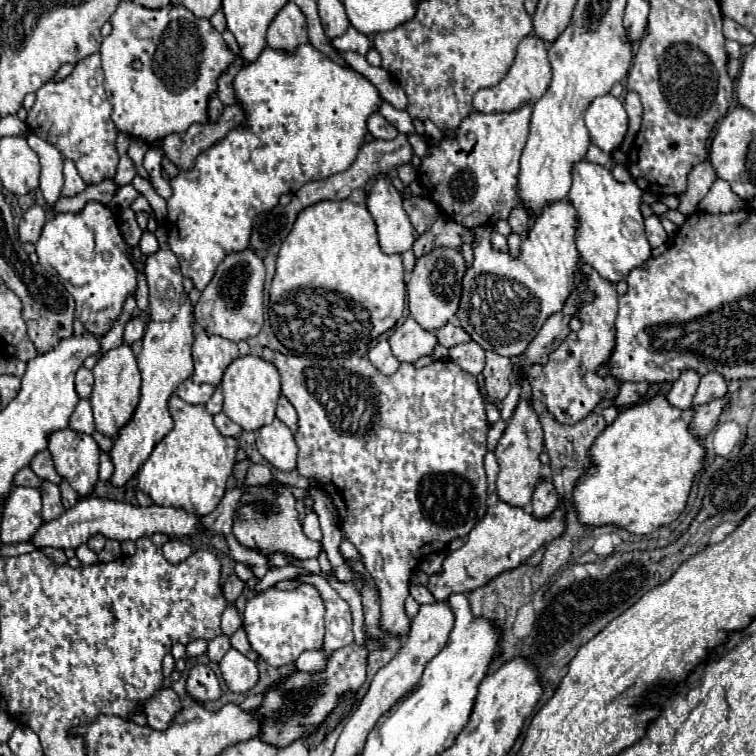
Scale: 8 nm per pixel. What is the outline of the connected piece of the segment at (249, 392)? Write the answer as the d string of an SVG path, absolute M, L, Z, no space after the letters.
M242 355L234 359L224 371L220 389L224 393L224 413L244 431L256 431L274 419L276 401L280 397L280 373L270 361L262 357Z

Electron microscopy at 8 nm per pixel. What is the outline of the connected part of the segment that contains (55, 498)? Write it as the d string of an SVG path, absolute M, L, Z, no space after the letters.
M42 481L40 493L42 493L42 519L52 521L52 519L60 517L64 513L64 507L60 501L58 485L54 485L50 481Z

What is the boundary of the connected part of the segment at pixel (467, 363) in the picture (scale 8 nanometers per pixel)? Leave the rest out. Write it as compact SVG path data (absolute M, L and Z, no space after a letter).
M474 341L468 343L460 343L448 349L450 359L464 371L478 375L484 369L484 349L480 349L480 345L476 345Z

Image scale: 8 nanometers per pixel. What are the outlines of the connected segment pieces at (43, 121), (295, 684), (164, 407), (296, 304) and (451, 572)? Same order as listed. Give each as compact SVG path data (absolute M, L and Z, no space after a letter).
M92 53L74 65L74 71L60 83L46 83L36 91L36 103L28 111L26 125L32 133L56 145L64 159L74 161L86 185L112 179L118 167L116 125L110 119L110 103L102 87L100 55Z
M352 643L332 653L328 667L322 673L310 675L310 673L294 671L292 675L286 677L284 683L270 687L266 691L266 697L258 707L258 713L264 715L260 739L276 747L286 747L292 741L306 737L336 707L338 697L346 691L358 691L364 679L366 679L366 643L362 647Z
M159 225L155 235L160 243L160 247L158 247L156 253L150 253L146 257L146 263L144 263L144 273L146 273L148 287L150 287L150 317L152 317L152 321L148 321L148 325L146 325L146 333L144 333L144 339L142 339L142 351L138 355L138 369L142 373L142 393L140 393L140 403L138 403L132 419L124 427L118 429L118 437L114 439L112 449L108 451L108 455L112 459L112 465L114 465L114 473L110 477L110 483L114 487L126 485L126 481L132 479L132 475L144 465L144 461L152 453L154 445L158 441L162 441L166 437L166 433L172 429L174 421L172 421L172 417L168 413L168 397L176 391L180 381L184 381L184 379L188 379L192 375L192 355L190 355L190 349L192 349L192 337L194 337L194 329L192 329L192 325L194 325L194 311L192 311L190 299L186 297L184 287L182 287L180 263L176 261L176 255L168 249L168 237L164 226Z
M320 201L306 207L290 235L284 239L276 275L270 287L270 327L278 341L296 353L340 355L358 353L368 347L378 335L386 333L402 317L406 303L404 267L400 255L386 255L376 237L376 225L366 205L344 201Z
M498 501L496 505L490 505L486 515L476 523L476 527L468 533L466 543L450 551L442 563L440 573L432 573L428 577L426 589L434 595L438 601L446 601L452 593L470 593L478 587L484 587L488 581L498 577L504 571L516 569L522 565L536 549L548 545L550 541L558 539L566 531L564 523L566 511L564 503L560 503L552 515L548 517L534 517L532 513L524 513L522 507L512 507L504 501Z

